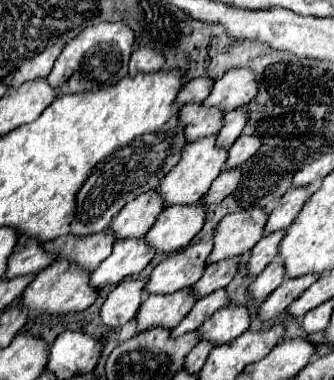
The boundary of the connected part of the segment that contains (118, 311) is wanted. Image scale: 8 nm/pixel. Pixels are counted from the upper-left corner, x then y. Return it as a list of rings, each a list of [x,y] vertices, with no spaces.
[[[146,279],[134,281],[122,281],[104,301],[104,305],[100,307],[100,319],[106,327],[122,327],[124,323],[128,323],[134,315],[136,309],[140,307],[142,297],[142,287],[144,287]]]

